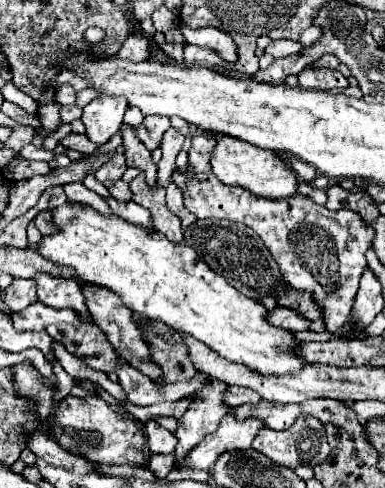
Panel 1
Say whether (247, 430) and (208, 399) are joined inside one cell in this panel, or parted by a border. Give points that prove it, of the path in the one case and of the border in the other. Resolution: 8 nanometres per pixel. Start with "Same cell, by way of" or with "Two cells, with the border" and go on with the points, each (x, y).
Two cells, with the border (184, 466), (185, 457), (208, 434), (214, 433), (221, 419), (230, 412)

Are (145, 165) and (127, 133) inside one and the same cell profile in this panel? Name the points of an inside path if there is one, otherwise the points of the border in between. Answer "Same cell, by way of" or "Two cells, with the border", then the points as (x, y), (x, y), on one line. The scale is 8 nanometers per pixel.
Same cell, by way of (135, 149)

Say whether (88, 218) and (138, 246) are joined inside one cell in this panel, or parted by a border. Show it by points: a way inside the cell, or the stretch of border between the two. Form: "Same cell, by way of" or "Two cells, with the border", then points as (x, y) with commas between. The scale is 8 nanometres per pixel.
Same cell, by way of (114, 229)

